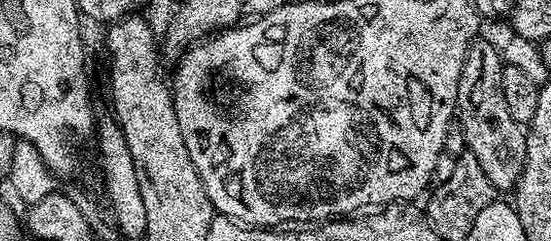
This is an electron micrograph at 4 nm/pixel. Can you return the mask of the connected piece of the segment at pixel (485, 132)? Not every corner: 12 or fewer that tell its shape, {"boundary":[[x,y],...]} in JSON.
{"boundary":[[472,41],[455,100],[467,152],[497,191],[525,167],[500,50]]}

